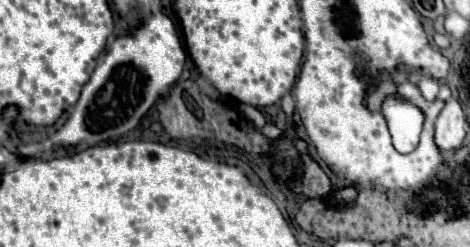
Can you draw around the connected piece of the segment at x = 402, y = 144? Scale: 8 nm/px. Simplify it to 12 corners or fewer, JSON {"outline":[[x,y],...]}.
{"outline":[[391,94],[383,100],[393,146],[401,154],[417,148],[425,112]]}

